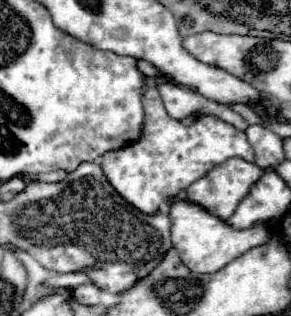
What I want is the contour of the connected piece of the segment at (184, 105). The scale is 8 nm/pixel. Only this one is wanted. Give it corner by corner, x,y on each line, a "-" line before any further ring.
163,81
163,83
157,83
157,91
159,91
159,95
161,95
163,103
165,103
167,113
173,119
183,119
183,117
199,111
203,115
215,115
215,117
231,123
233,127
239,127
239,129
247,127
243,117
233,113
227,105
203,99
203,95
193,93
193,91
189,91
183,85
177,85
177,83
171,83
171,81

